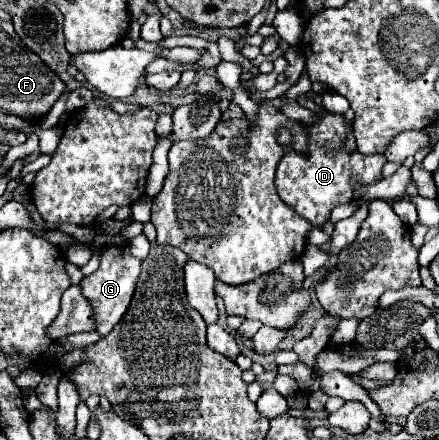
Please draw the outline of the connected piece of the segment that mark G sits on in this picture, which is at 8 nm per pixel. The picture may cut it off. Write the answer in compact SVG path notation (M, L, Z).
M109 244L105 248L97 248L97 254L101 256L99 270L93 272L91 276L85 276L79 286L81 286L83 296L89 300L91 308L93 308L95 332L99 336L107 336L129 308L129 302L131 302L131 296L135 292L135 284L137 284L137 278L141 272L141 260L129 252L127 244L121 244L121 246Z

